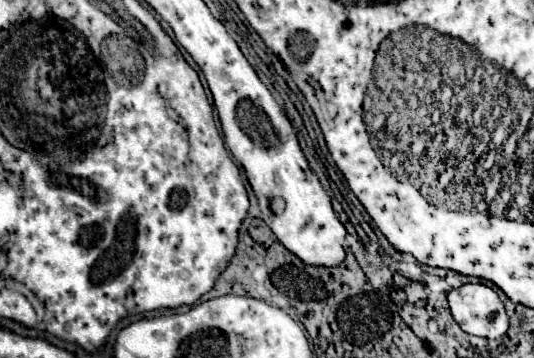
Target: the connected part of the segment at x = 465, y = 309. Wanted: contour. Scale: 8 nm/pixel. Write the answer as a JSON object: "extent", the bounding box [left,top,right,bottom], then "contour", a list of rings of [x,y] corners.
{"extent":[447,284,509,338],"contour":[[[463,284],[447,294],[455,322],[473,336],[501,338],[509,318],[497,292],[485,284]]]}

